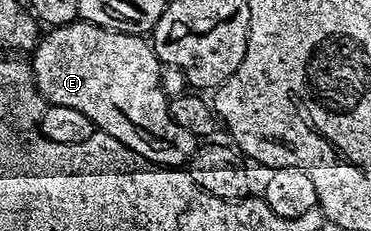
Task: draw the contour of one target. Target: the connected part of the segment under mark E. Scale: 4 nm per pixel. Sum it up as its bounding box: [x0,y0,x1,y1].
[31,22,199,168]

